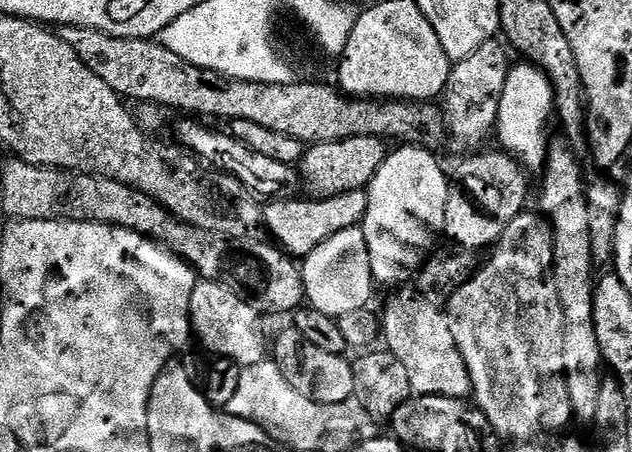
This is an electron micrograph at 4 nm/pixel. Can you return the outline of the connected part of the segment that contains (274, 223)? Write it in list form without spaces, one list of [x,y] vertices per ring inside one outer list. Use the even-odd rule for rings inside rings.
[[[350,190],[337,196],[323,198],[272,198],[263,205],[263,227],[273,241],[293,258],[303,258],[310,254],[316,246],[331,238],[342,230],[363,225],[368,194],[364,190]]]

